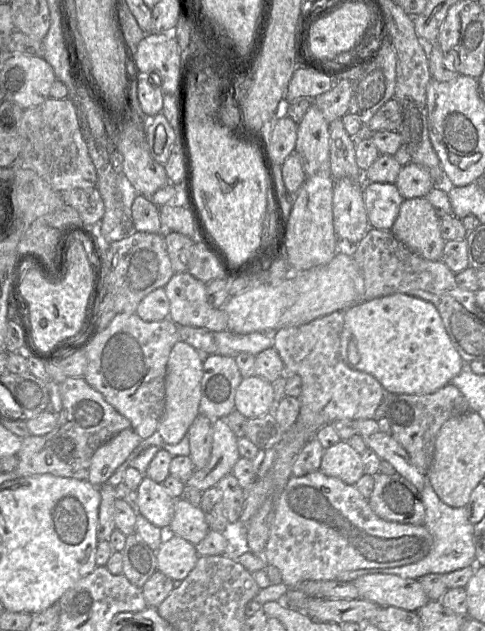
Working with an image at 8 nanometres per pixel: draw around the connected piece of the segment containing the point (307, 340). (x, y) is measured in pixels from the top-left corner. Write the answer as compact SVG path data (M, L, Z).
M335 311L272 334L272 347L279 353L286 373L297 374L302 380L300 412L296 421L317 425L317 429L342 419L373 419L383 400L384 388L374 376L352 369L344 362L340 352L343 325L344 311Z

